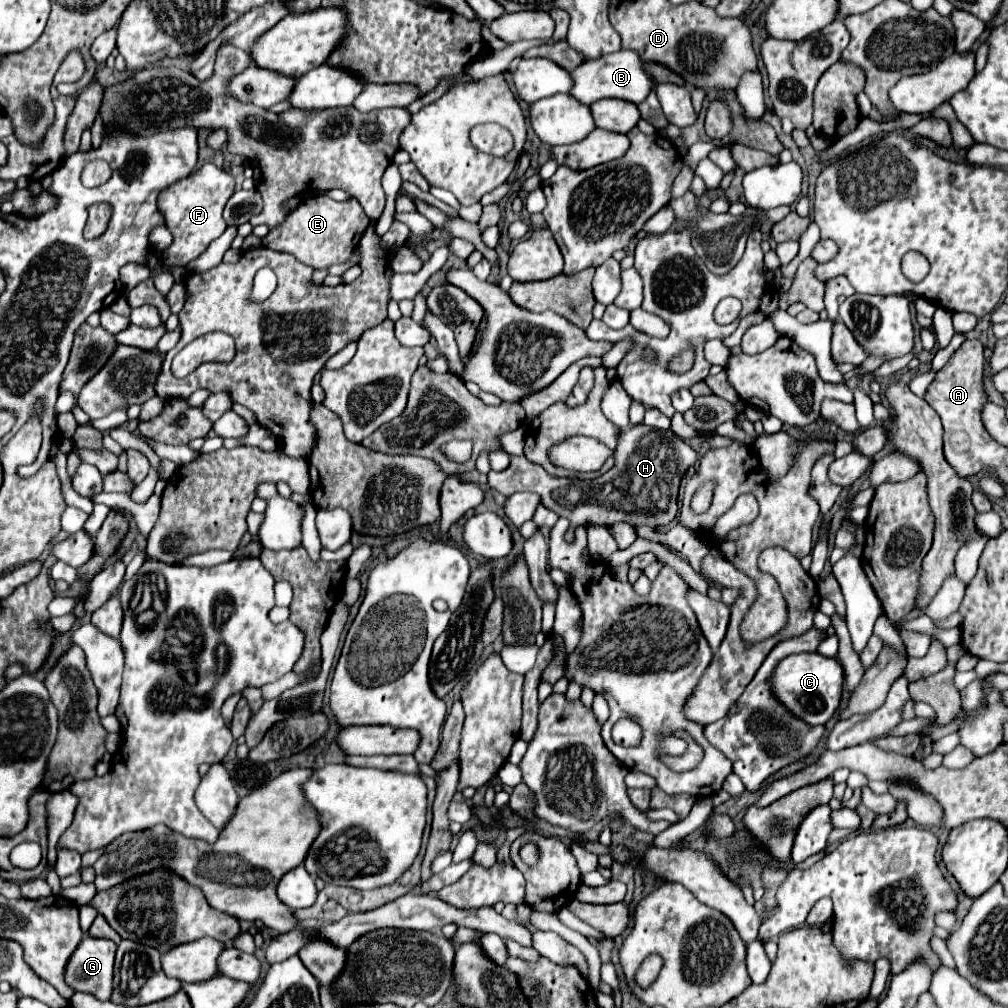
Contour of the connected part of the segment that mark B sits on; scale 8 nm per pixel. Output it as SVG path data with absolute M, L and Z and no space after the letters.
M619 50L611 56L603 56L603 60L587 60L575 70L571 70L571 96L575 96L581 104L593 104L603 98L617 98L627 100L633 104L641 104L647 94L653 90L651 78L643 72L643 62L639 60L637 52L631 50Z

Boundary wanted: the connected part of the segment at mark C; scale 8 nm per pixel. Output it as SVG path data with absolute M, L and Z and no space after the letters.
M819 652L791 654L775 666L775 676L771 678L771 692L775 698L803 722L817 726L825 724L837 710L841 700L843 668L835 658L825 658Z

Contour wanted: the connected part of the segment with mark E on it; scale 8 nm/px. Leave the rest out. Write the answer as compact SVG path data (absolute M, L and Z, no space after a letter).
M319 194L305 198L281 226L269 232L269 236L263 240L263 246L289 252L299 262L319 270L349 260L365 228L367 228L367 214L363 212L361 204L355 198L349 202L337 202L331 200L327 194Z

